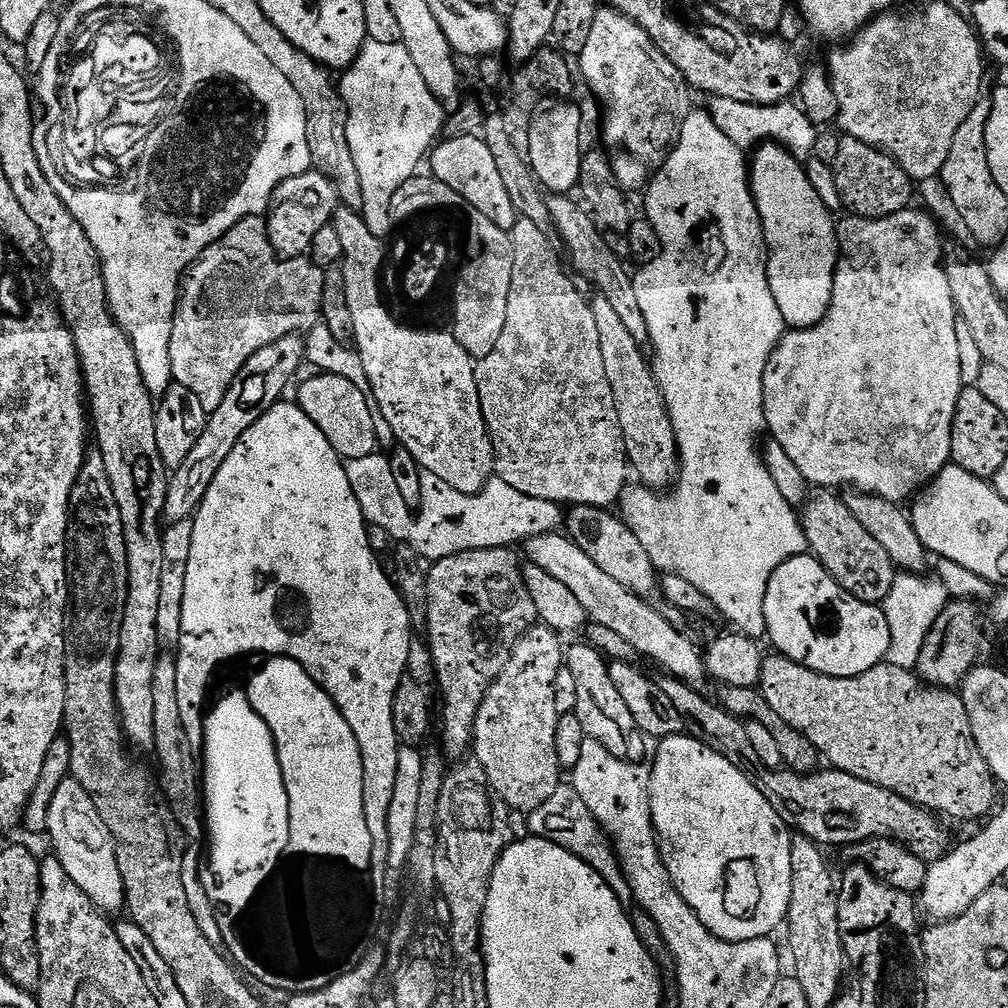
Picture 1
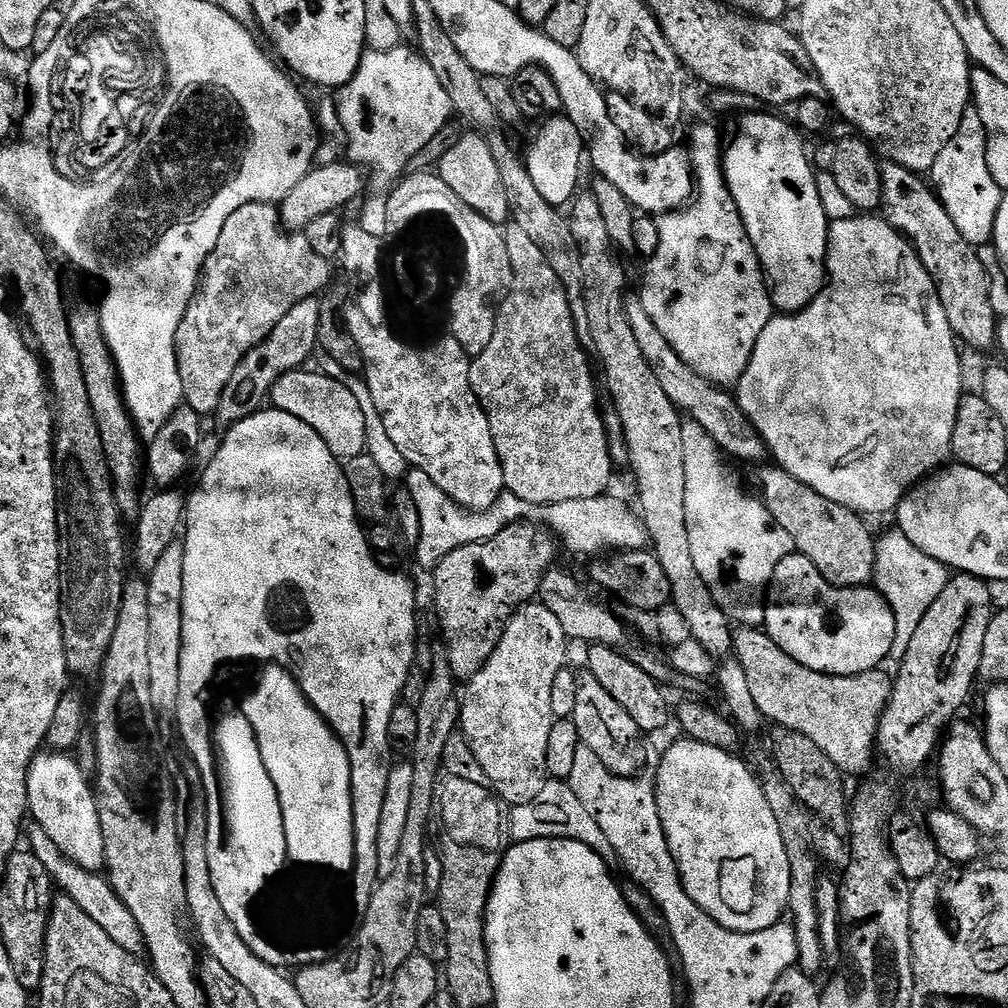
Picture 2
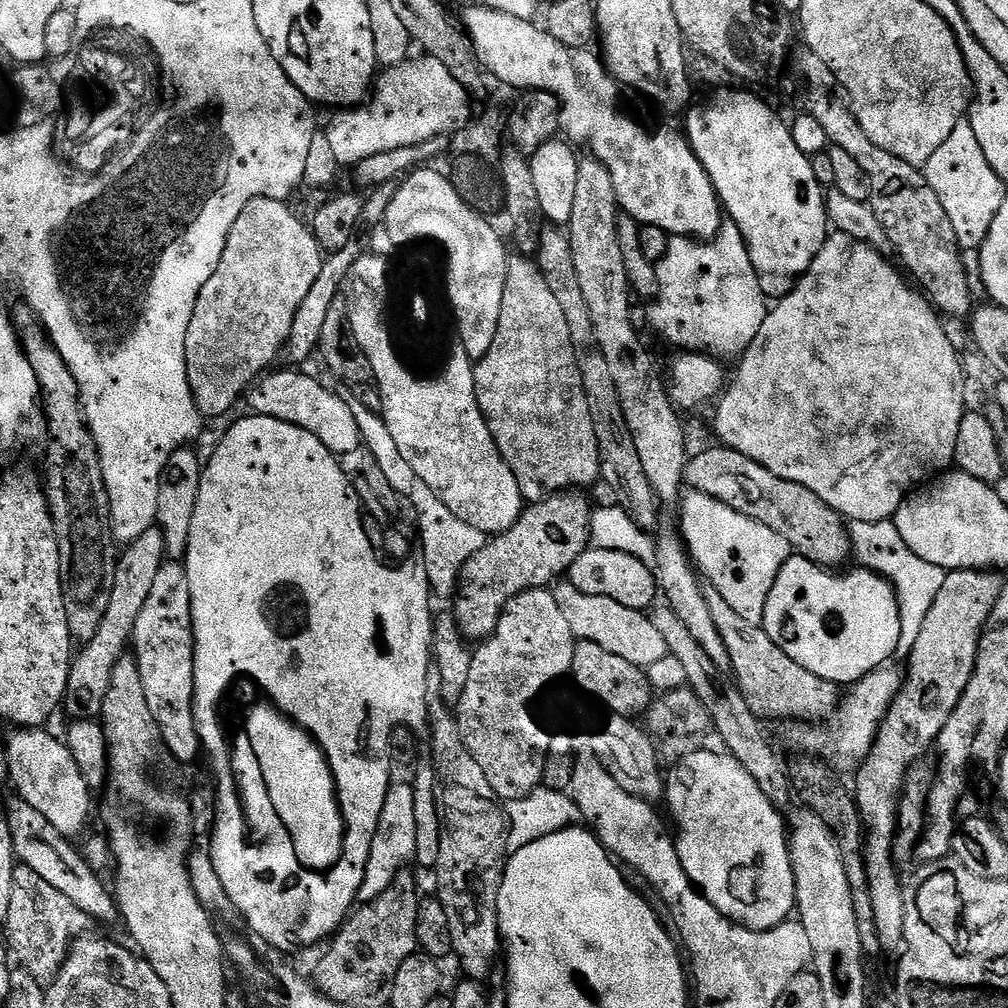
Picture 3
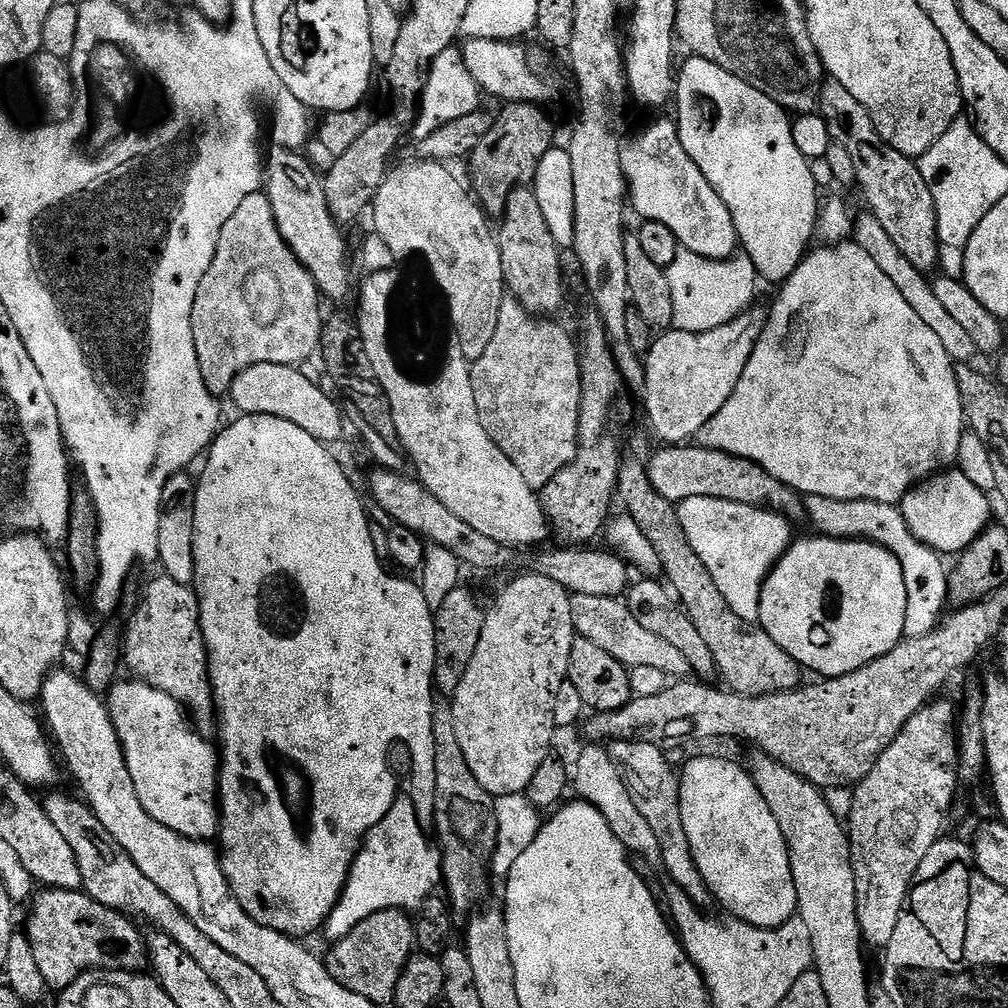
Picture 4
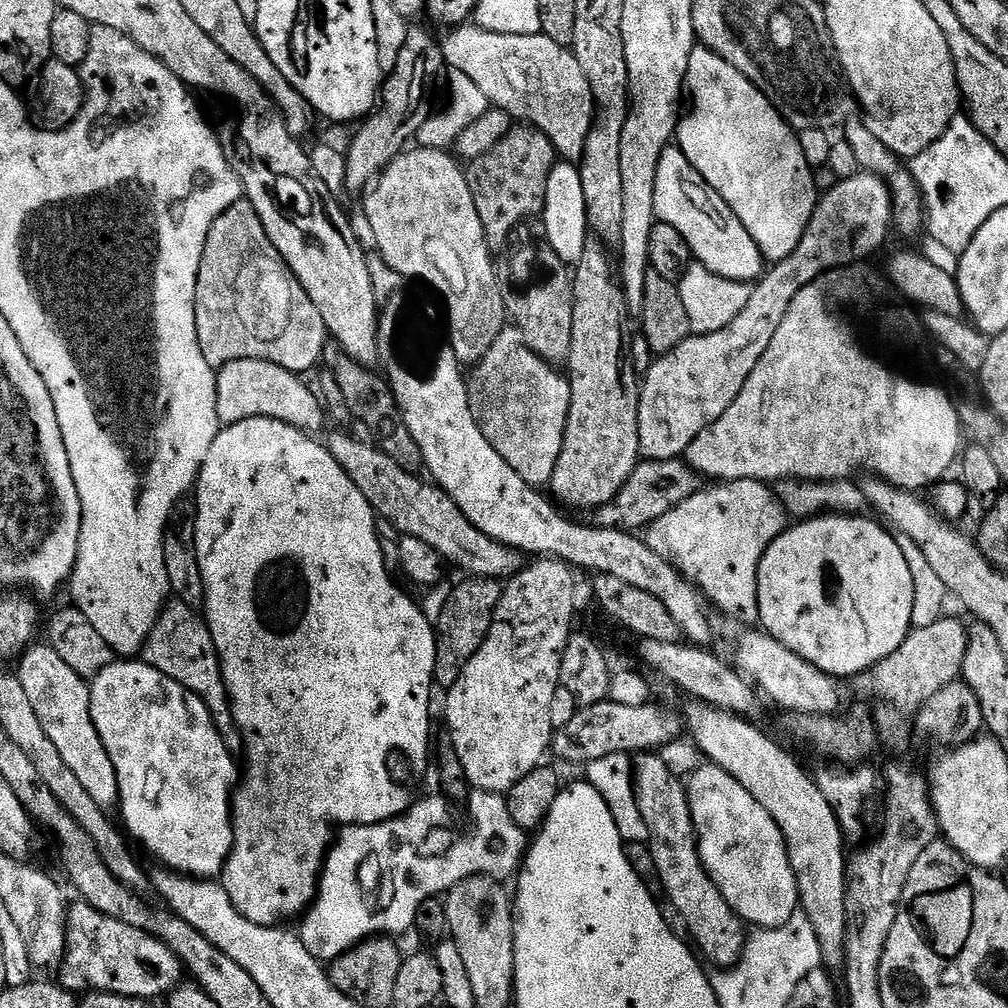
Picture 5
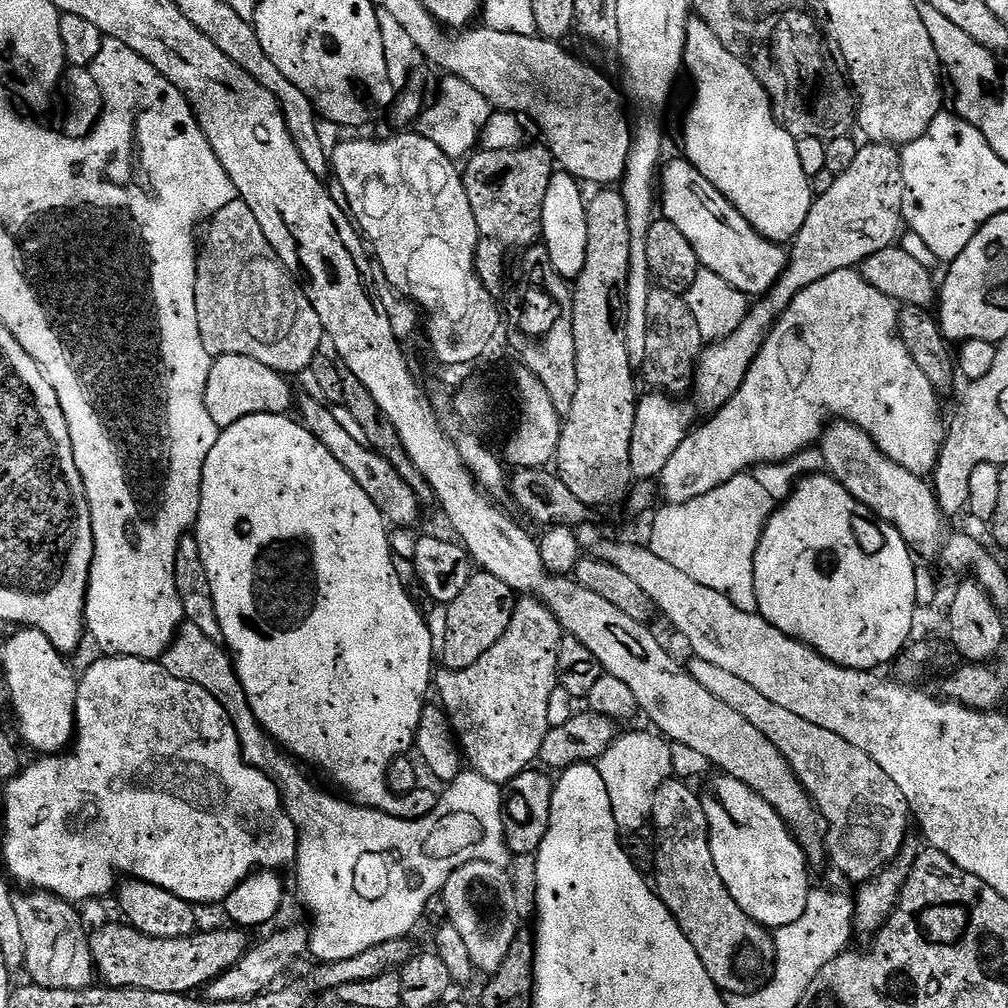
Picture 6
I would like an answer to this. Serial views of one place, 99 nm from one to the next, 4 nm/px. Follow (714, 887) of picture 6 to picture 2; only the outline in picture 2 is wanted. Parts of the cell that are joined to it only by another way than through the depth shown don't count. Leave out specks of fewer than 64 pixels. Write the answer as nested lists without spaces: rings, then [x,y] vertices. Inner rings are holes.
[[[586,670],[576,677],[578,682],[578,702],[574,702],[574,714],[570,717],[578,726],[580,743],[585,748],[594,750],[598,758],[602,758],[602,766],[606,766],[616,776],[639,777],[644,768],[644,740],[639,726],[606,694],[605,688],[598,683],[598,678]]]

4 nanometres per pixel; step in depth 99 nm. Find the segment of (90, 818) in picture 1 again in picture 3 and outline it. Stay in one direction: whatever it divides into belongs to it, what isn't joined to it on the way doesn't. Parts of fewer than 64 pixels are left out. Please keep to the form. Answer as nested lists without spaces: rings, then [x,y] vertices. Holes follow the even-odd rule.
[[[20,728],[8,740],[8,772],[11,787],[16,787],[19,799],[25,800],[54,830],[69,838],[76,835],[88,824],[88,815],[92,812],[93,789],[88,787],[78,762],[74,762],[72,751],[63,739],[60,740],[48,730]]]

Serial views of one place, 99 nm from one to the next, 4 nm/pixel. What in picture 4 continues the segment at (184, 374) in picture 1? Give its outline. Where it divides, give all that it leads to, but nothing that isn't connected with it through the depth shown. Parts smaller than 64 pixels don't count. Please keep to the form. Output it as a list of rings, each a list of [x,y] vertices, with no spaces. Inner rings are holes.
[[[263,191],[250,194],[242,202],[242,206],[238,206],[238,210],[234,210],[234,218],[230,218],[230,222],[226,222],[226,226],[222,226],[222,230],[218,234],[218,246],[214,250],[214,262],[210,266],[210,270],[206,270],[206,278],[202,278],[202,286],[198,286],[198,294],[194,298],[192,333],[194,334],[194,350],[198,350],[198,370],[201,371],[202,382],[206,382],[206,386],[213,394],[227,393],[232,387],[234,378],[238,378],[238,374],[242,374],[242,370],[246,370],[250,366],[259,364],[303,365],[303,360],[317,355],[320,346],[320,332],[324,329],[325,322],[325,317],[320,316],[320,304],[322,305],[322,300],[319,289],[316,287],[312,275],[302,266],[302,262],[298,262],[298,258],[282,238],[282,234],[274,222],[274,210],[270,206],[268,197],[264,195]]]

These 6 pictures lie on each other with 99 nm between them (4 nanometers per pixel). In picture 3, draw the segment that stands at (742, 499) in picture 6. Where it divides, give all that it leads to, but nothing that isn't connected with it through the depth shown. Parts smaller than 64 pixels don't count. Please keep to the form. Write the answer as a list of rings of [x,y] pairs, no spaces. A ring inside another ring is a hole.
[[[685,491],[683,504],[682,539],[699,575],[726,598],[730,610],[746,618],[746,622],[763,625],[766,598],[770,598],[770,590],[774,590],[782,566],[793,555],[792,547],[778,530],[762,526],[753,516],[738,514],[738,510],[704,492]]]

